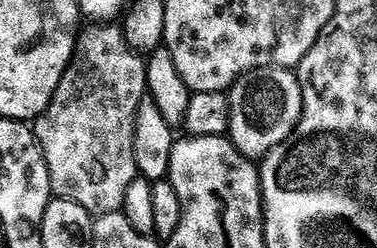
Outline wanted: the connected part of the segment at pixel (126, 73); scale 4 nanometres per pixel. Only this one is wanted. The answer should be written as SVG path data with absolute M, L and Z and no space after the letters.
M88 24L79 31L70 64L50 104L34 122L36 142L50 172L55 197L74 200L90 212L116 212L123 207L130 184L138 178L132 145L138 104L145 101L148 89L147 71L145 59L126 44L119 25Z

